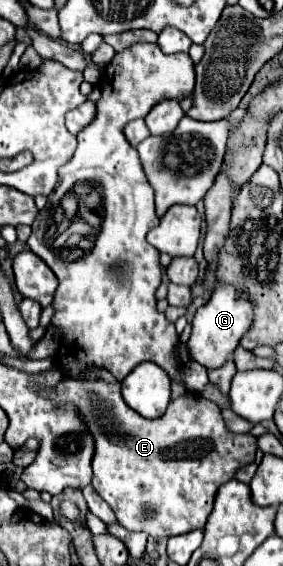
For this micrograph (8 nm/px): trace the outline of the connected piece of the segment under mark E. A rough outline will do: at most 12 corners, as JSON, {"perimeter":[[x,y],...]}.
{"perimeter":[[118,381],[32,385],[94,439],[92,487],[128,531],[202,529],[252,463],[200,395],[150,421]]}

